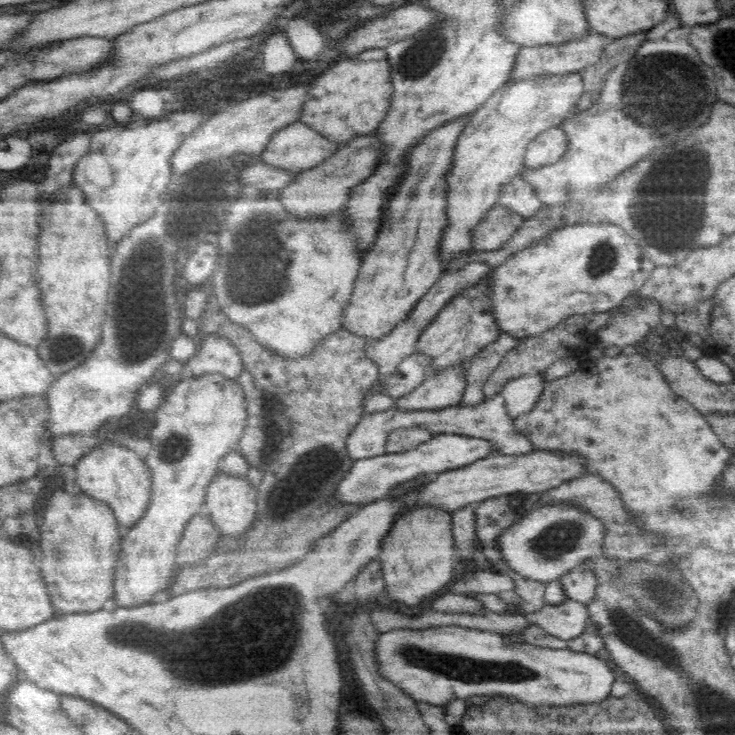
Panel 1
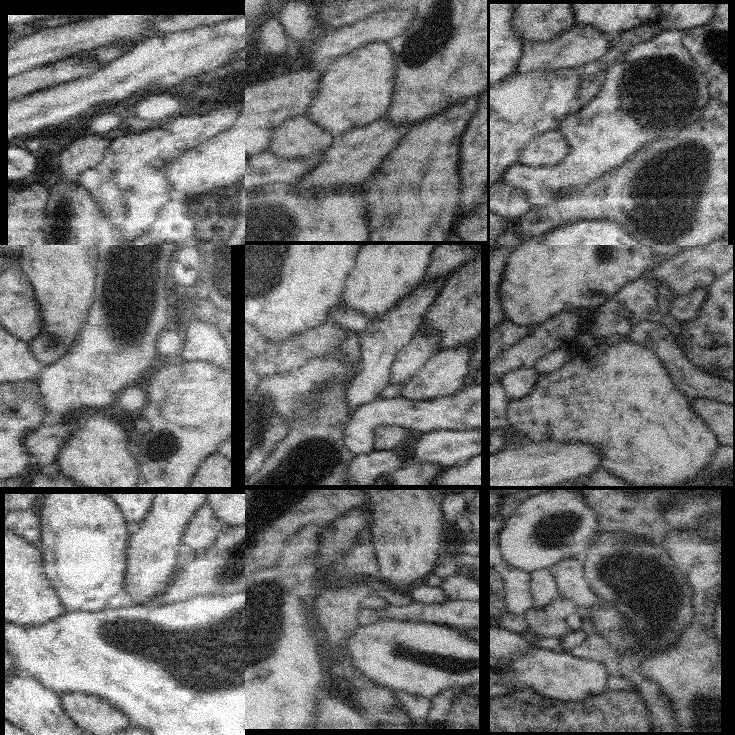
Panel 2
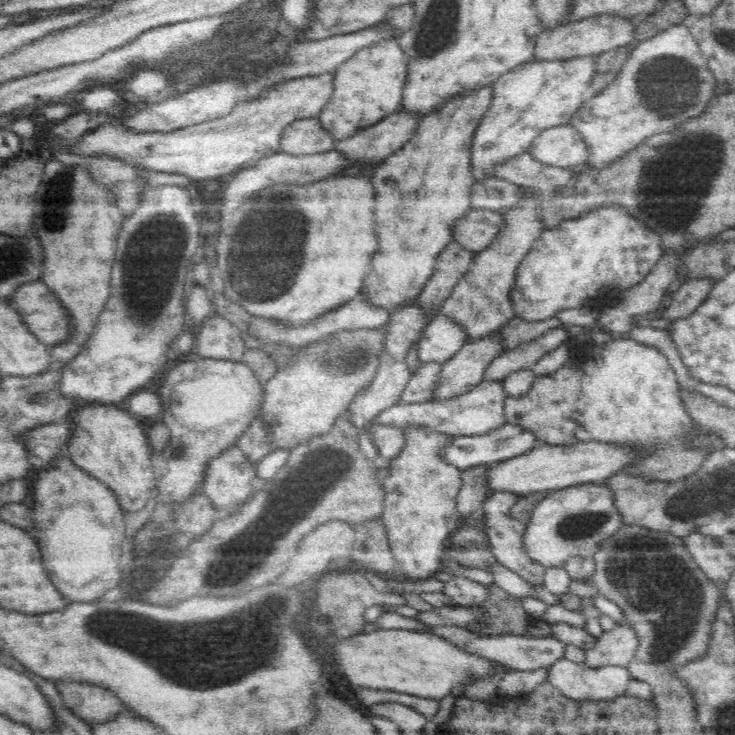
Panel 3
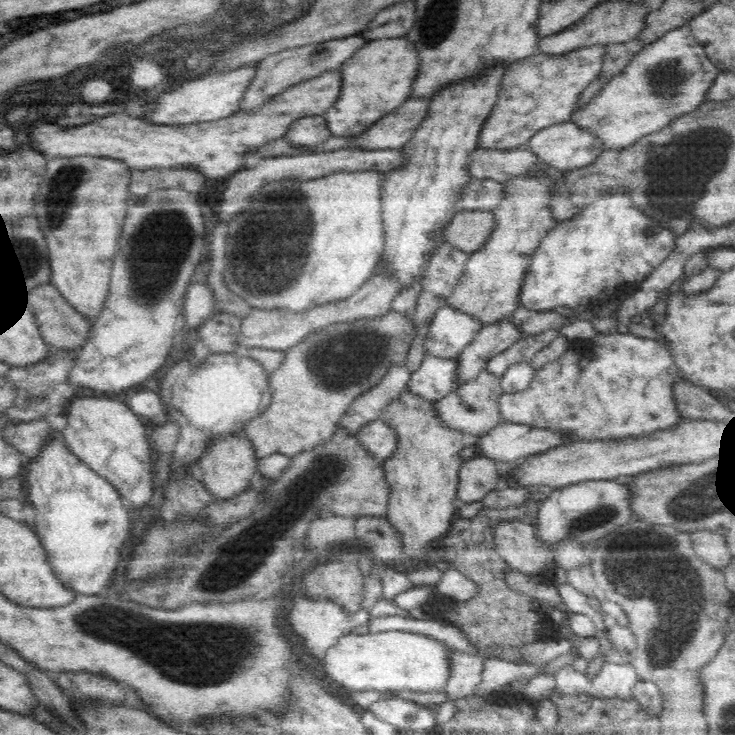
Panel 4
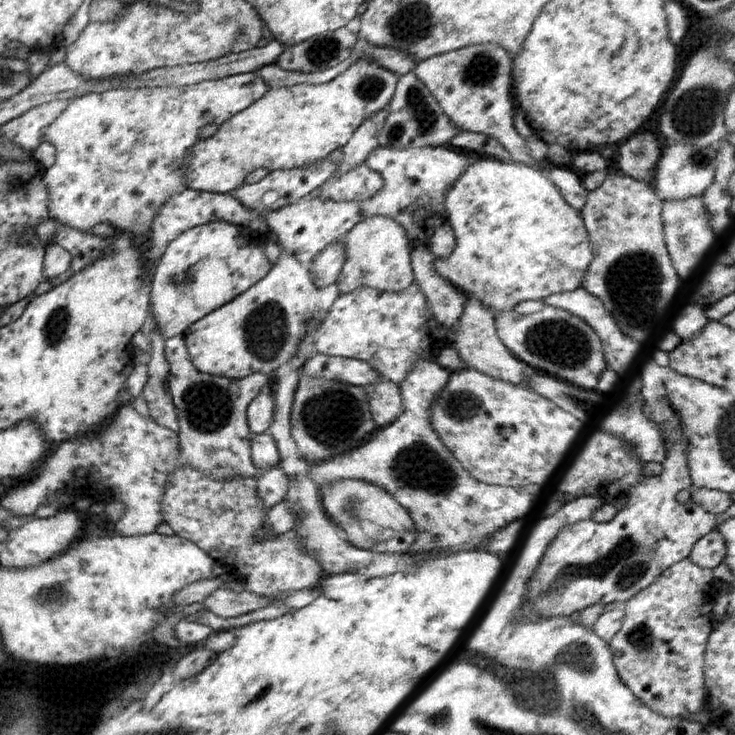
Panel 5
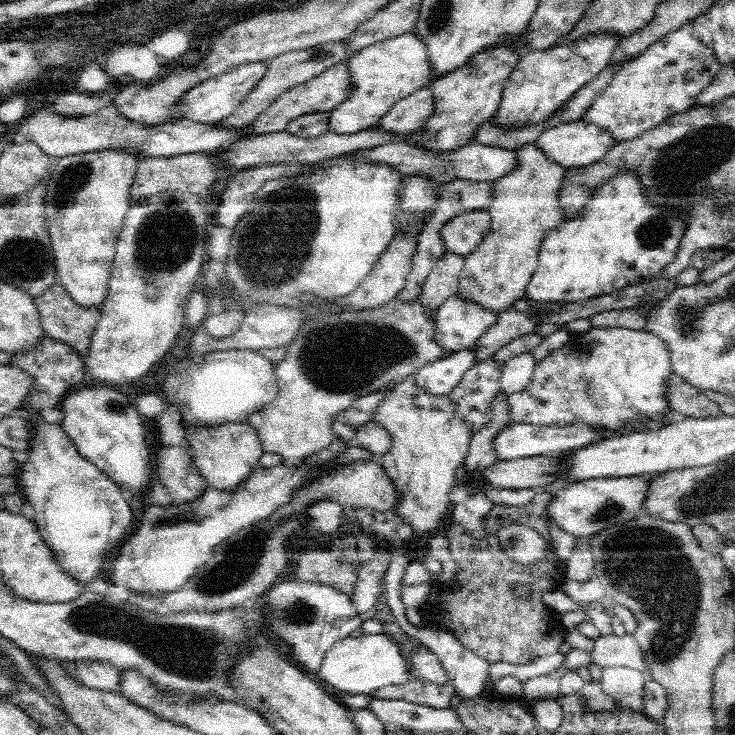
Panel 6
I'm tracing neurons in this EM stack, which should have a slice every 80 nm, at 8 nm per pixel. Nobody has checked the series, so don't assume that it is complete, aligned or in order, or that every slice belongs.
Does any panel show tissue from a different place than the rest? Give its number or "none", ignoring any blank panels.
5

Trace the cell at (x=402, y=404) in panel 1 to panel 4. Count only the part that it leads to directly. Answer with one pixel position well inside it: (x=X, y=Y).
(x=489, y=341)

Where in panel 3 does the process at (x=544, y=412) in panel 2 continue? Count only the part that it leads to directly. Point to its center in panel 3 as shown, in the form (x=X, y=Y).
(x=623, y=392)

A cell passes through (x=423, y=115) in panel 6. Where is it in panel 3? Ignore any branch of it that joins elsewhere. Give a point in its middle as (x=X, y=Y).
(x=387, y=137)

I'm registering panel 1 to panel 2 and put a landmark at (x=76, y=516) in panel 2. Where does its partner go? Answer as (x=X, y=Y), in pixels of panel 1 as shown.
(x=72, y=513)

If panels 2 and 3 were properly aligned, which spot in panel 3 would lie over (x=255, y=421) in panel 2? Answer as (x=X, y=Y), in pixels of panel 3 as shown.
(x=265, y=427)

